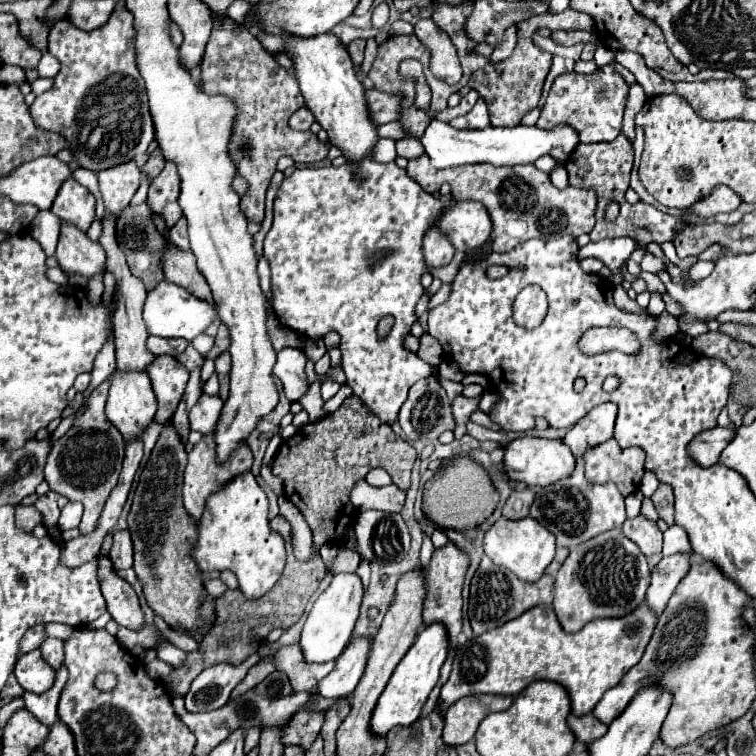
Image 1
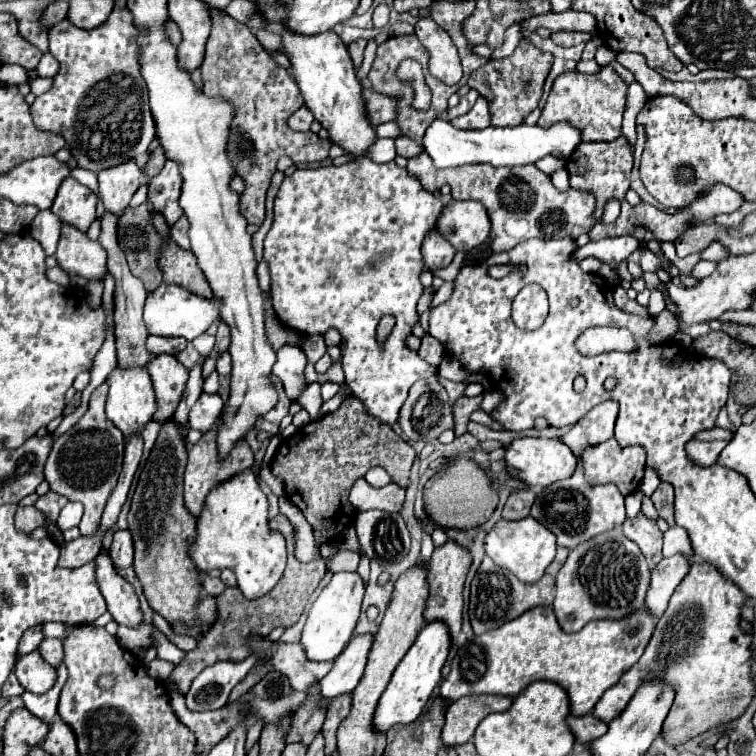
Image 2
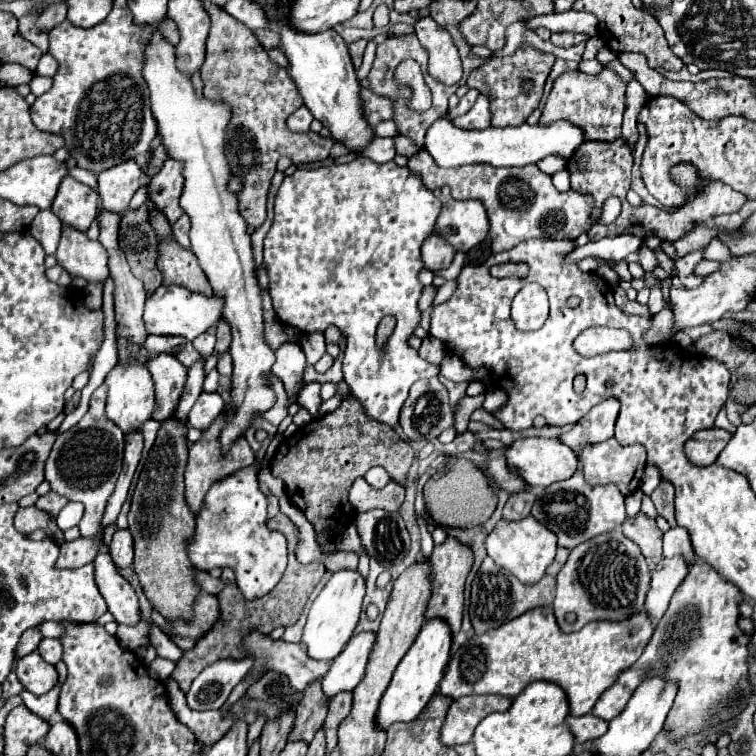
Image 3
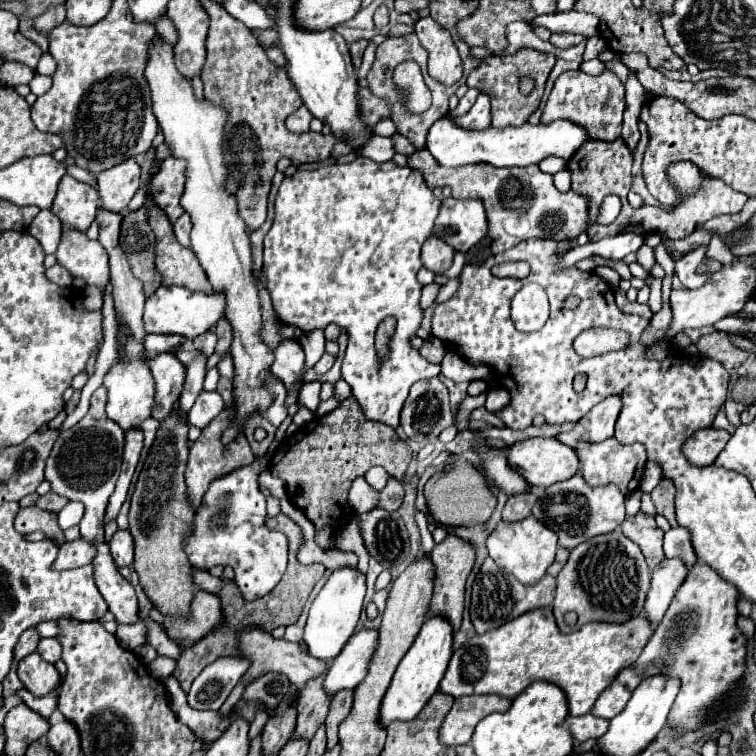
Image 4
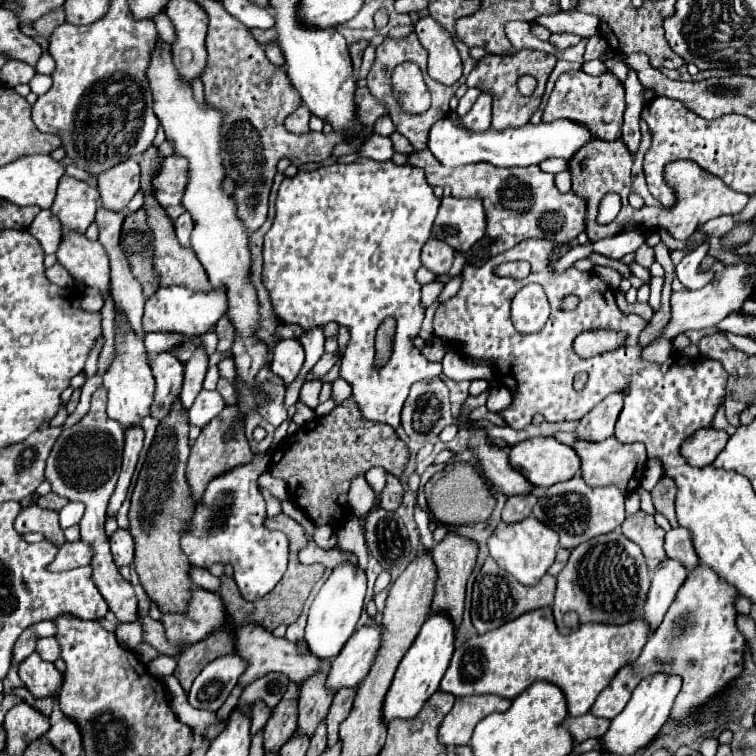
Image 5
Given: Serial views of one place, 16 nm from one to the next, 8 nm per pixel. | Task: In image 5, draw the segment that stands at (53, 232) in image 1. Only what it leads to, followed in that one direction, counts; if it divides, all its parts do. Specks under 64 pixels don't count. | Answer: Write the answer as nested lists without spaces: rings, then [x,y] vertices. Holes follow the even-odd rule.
[[[42,210],[28,226],[28,232],[42,244],[46,254],[54,254],[62,238],[62,224],[50,210]]]

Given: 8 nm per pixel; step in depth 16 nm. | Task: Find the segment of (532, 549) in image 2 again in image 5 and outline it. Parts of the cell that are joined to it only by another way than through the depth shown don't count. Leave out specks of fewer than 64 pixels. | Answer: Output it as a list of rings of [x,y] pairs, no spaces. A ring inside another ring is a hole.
[[[528,516],[522,522],[506,524],[500,522],[492,536],[488,538],[488,550],[490,556],[496,560],[496,564],[504,570],[508,570],[518,582],[526,586],[534,586],[540,582],[540,578],[546,574],[546,570],[552,566],[558,550],[558,536],[548,526],[540,524],[534,516]]]

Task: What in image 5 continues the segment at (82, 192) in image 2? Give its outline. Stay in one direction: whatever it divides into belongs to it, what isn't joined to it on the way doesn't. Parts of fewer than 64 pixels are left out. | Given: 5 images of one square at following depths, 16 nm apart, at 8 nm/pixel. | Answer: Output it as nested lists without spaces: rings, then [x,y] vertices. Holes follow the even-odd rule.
[[[64,176],[58,184],[58,194],[50,210],[54,216],[58,216],[62,228],[86,232],[86,228],[94,222],[98,204],[100,194],[94,184],[80,182],[72,176]]]

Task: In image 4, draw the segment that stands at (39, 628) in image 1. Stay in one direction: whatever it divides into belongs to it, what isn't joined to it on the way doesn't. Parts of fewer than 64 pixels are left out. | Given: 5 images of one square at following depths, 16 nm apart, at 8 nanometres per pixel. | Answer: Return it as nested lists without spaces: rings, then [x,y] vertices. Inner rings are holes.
[[[30,628],[30,630],[26,630],[22,636],[20,636],[20,640],[18,640],[18,644],[16,644],[16,658],[14,660],[22,660],[24,656],[28,656],[30,652],[34,652],[36,650],[36,644],[38,644],[38,640],[40,640],[42,636],[34,630],[34,628]]]

